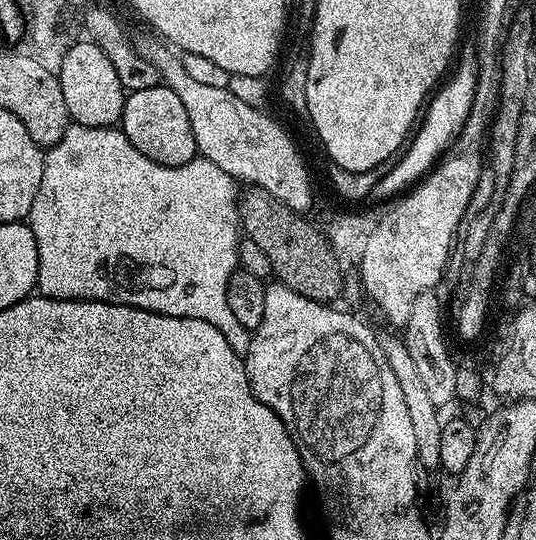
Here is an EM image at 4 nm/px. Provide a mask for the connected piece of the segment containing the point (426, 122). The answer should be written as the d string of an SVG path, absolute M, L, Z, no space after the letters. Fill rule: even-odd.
M461 51L454 72L457 77L453 81L442 84L434 92L433 98L426 104L425 114L416 128L416 137L405 152L401 161L393 171L382 177L373 189L371 189L368 202L381 203L389 197L398 196L401 192L414 186L421 178L424 178L430 169L438 162L438 159L455 143L462 132L469 117L471 107L471 94L476 87L475 61L471 59L471 51Z

